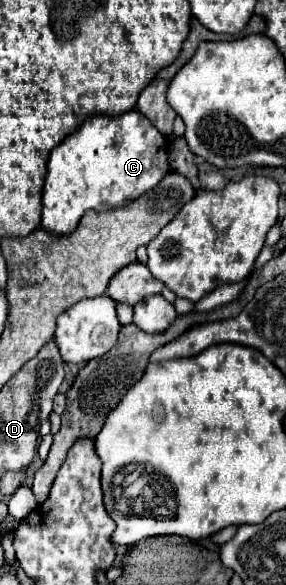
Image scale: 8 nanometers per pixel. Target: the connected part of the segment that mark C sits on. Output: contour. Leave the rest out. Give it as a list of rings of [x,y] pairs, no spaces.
[[[131,110],[121,116],[91,116],[87,122],[71,136],[67,136],[57,148],[53,148],[47,176],[43,186],[43,208],[41,208],[41,228],[53,236],[69,236],[75,232],[85,210],[111,210],[123,206],[131,198],[151,190],[153,186],[169,174],[167,160],[167,138],[157,132],[153,124],[147,122],[137,110]]]

